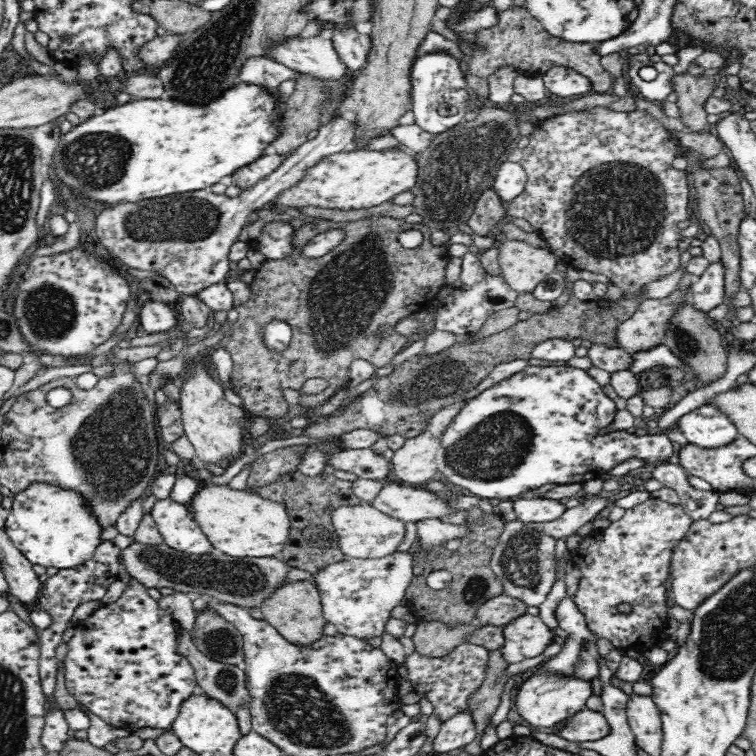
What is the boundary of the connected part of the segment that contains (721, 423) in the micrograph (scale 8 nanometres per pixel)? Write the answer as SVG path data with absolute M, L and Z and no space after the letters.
M700 406L680 417L677 424L688 443L702 448L718 448L740 437L735 426L715 406Z

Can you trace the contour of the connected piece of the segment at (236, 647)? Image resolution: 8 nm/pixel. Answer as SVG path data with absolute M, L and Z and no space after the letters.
M199 611L189 633L198 650L210 660L241 668L245 665L242 635L218 611Z

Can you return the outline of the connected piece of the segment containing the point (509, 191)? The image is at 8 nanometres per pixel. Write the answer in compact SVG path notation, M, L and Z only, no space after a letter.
M504 160L498 170L492 188L502 200L513 201L524 189L527 174L523 166L517 162Z

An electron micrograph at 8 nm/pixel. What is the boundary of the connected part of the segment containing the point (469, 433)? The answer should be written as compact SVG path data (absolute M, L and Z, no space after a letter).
M529 365L468 400L441 437L441 448L435 460L437 470L452 484L470 490L476 497L514 500L522 492L544 484L583 484L607 477L613 466L631 456L646 462L670 460L677 445L664 434L653 432L636 437L624 432L622 435L601 437L600 430L612 422L617 411L614 401L601 391L586 370L568 365Z

